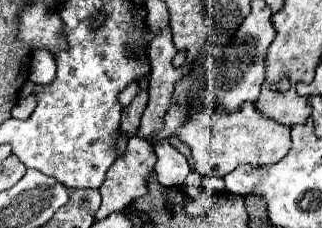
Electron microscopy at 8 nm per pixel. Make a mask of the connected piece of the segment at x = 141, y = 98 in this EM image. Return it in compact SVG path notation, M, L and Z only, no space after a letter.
M142 79L140 81L140 93L136 95L136 99L122 113L122 127L120 127L120 131L126 133L128 137L138 133L140 117L142 117L142 113L146 109L146 103L148 103L148 79Z

